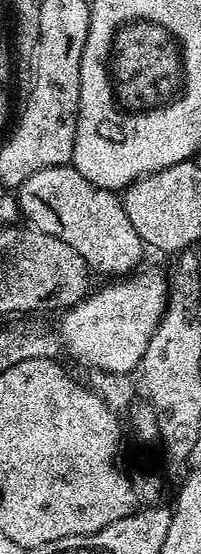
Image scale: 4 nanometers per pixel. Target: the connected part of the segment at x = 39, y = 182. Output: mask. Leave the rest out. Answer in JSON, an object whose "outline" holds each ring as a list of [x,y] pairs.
{"outline":[[[71,163],[34,171],[18,186],[18,200],[23,220],[31,228],[70,243],[93,274],[131,274],[146,254],[144,241],[130,225],[123,200],[111,189],[92,185]]]}

